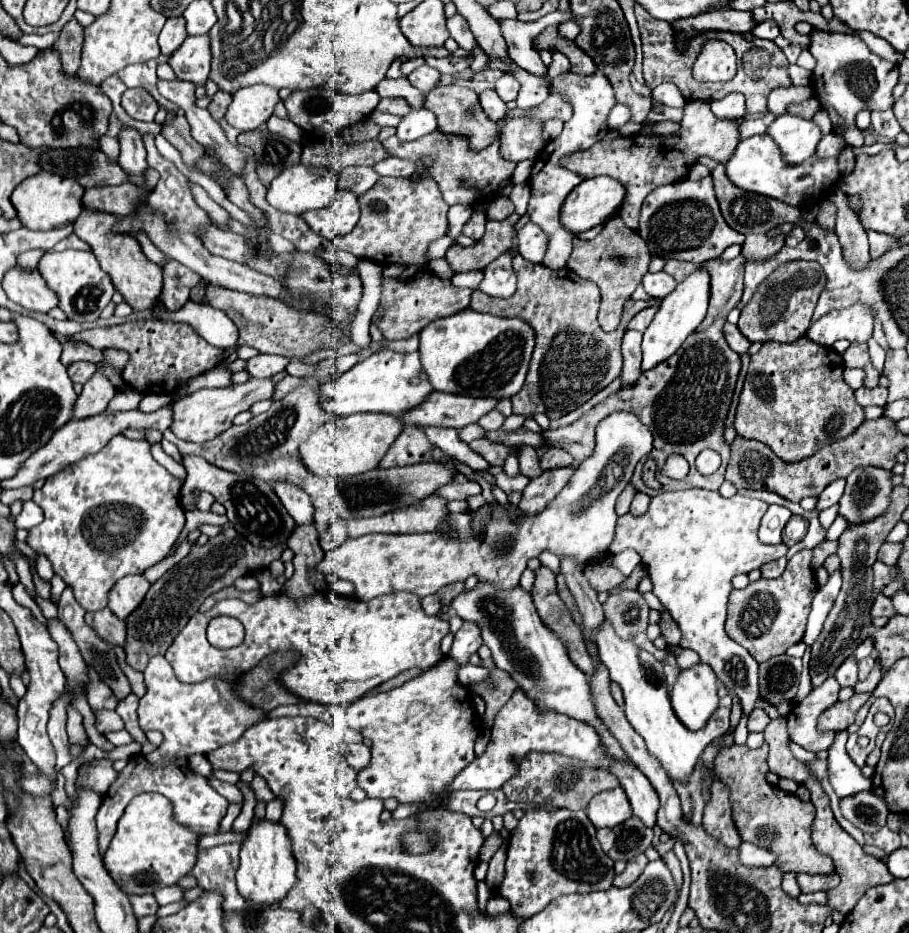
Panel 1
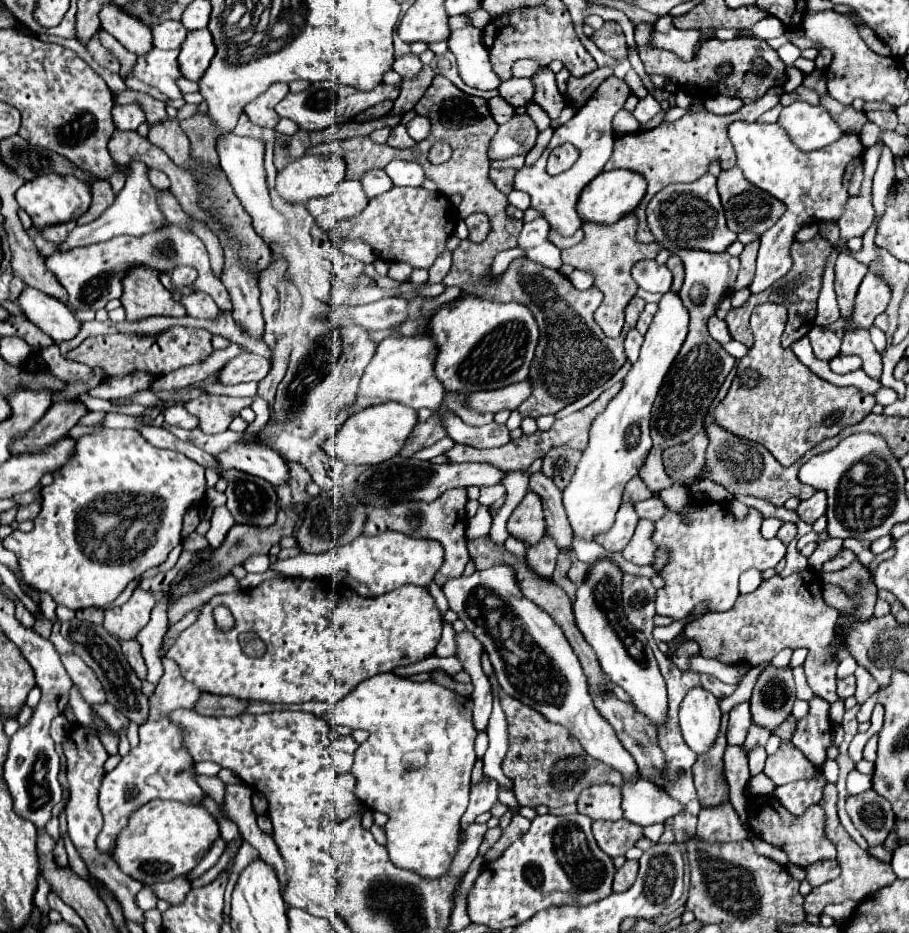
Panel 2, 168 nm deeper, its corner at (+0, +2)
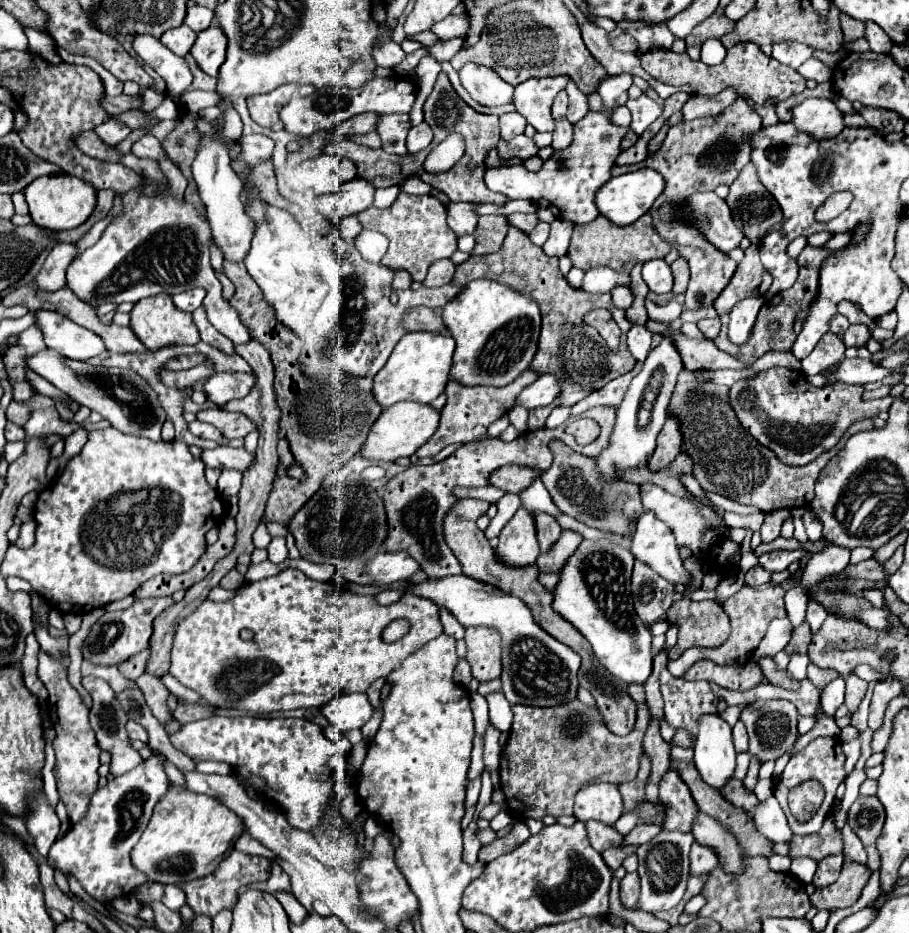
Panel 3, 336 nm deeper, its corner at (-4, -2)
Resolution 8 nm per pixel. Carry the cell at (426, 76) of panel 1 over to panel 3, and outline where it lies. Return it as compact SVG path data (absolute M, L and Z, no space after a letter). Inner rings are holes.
M382 39L380 43L376 43L374 59L376 59L378 67L396 67L398 63L402 63L406 59L406 53L392 39Z

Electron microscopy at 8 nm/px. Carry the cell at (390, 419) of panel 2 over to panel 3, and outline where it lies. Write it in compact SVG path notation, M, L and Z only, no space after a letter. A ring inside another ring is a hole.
M400 401L380 413L376 423L370 427L370 433L360 449L360 455L368 461L396 461L398 457L412 457L416 449L424 445L426 439L432 437L432 433L438 427L438 419L440 413L434 411L430 405Z

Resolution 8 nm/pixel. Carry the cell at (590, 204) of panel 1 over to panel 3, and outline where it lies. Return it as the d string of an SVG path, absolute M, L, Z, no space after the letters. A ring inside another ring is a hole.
M638 169L638 171L624 173L620 177L612 177L610 181L606 181L596 193L596 207L598 207L600 215L604 215L614 225L620 225L620 227L630 225L638 217L648 213L648 209L652 207L656 197L662 193L662 189L664 189L664 179L658 175L658 171Z

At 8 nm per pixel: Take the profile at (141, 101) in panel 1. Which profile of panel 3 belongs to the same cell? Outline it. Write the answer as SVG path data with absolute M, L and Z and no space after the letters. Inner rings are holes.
M108 119L108 123L102 123L98 129L96 129L96 135L108 143L108 145L118 145L120 141L124 141L128 135L132 133L132 129L128 125L124 125L122 121L118 119Z

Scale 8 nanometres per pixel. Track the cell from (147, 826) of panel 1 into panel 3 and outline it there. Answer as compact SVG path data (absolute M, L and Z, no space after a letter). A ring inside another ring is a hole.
M170 785L168 795L154 807L146 831L132 849L132 865L162 885L200 879L210 875L220 859L234 849L234 837L238 839L240 831L244 831L242 819L216 799Z

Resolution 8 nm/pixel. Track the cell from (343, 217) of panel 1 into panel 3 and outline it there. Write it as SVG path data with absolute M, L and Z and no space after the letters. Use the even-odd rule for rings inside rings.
M352 179L336 195L318 197L318 211L332 223L338 225L344 217L360 213L374 203L374 187L364 179Z

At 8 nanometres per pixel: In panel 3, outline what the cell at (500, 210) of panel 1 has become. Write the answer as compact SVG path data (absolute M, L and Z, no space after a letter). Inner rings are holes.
M512 213L512 215L508 215L508 221L516 223L516 227L520 231L530 233L536 227L536 223L538 223L538 215L536 213L528 213L528 215L526 213Z

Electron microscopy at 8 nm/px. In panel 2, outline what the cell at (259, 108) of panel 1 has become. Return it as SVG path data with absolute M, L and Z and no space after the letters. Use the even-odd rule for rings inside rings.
M274 83L266 93L262 93L258 99L248 103L244 107L244 113L250 117L252 123L260 127L276 127L280 117L276 115L274 107L278 101L282 101L288 95L288 85L286 83Z

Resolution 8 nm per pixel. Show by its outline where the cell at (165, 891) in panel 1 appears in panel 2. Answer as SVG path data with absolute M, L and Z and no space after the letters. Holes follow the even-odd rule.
M142 887L138 893L136 893L136 905L142 909L142 911L148 911L148 909L154 909L156 907L156 895L148 889L148 887Z

